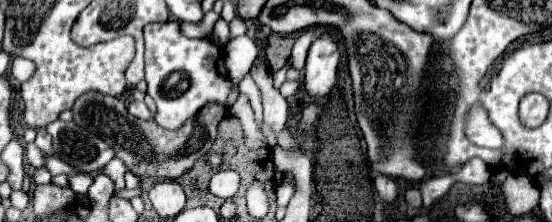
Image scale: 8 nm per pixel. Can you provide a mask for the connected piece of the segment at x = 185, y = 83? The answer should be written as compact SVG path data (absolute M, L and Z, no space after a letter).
M165 21L165 23L151 23L143 29L145 37L145 81L147 81L147 95L155 101L157 113L155 123L163 129L179 129L183 123L195 113L205 107L207 103L225 103L227 95L231 91L231 81L225 69L223 51L215 45L211 45L207 39L189 39L181 35L177 21Z

